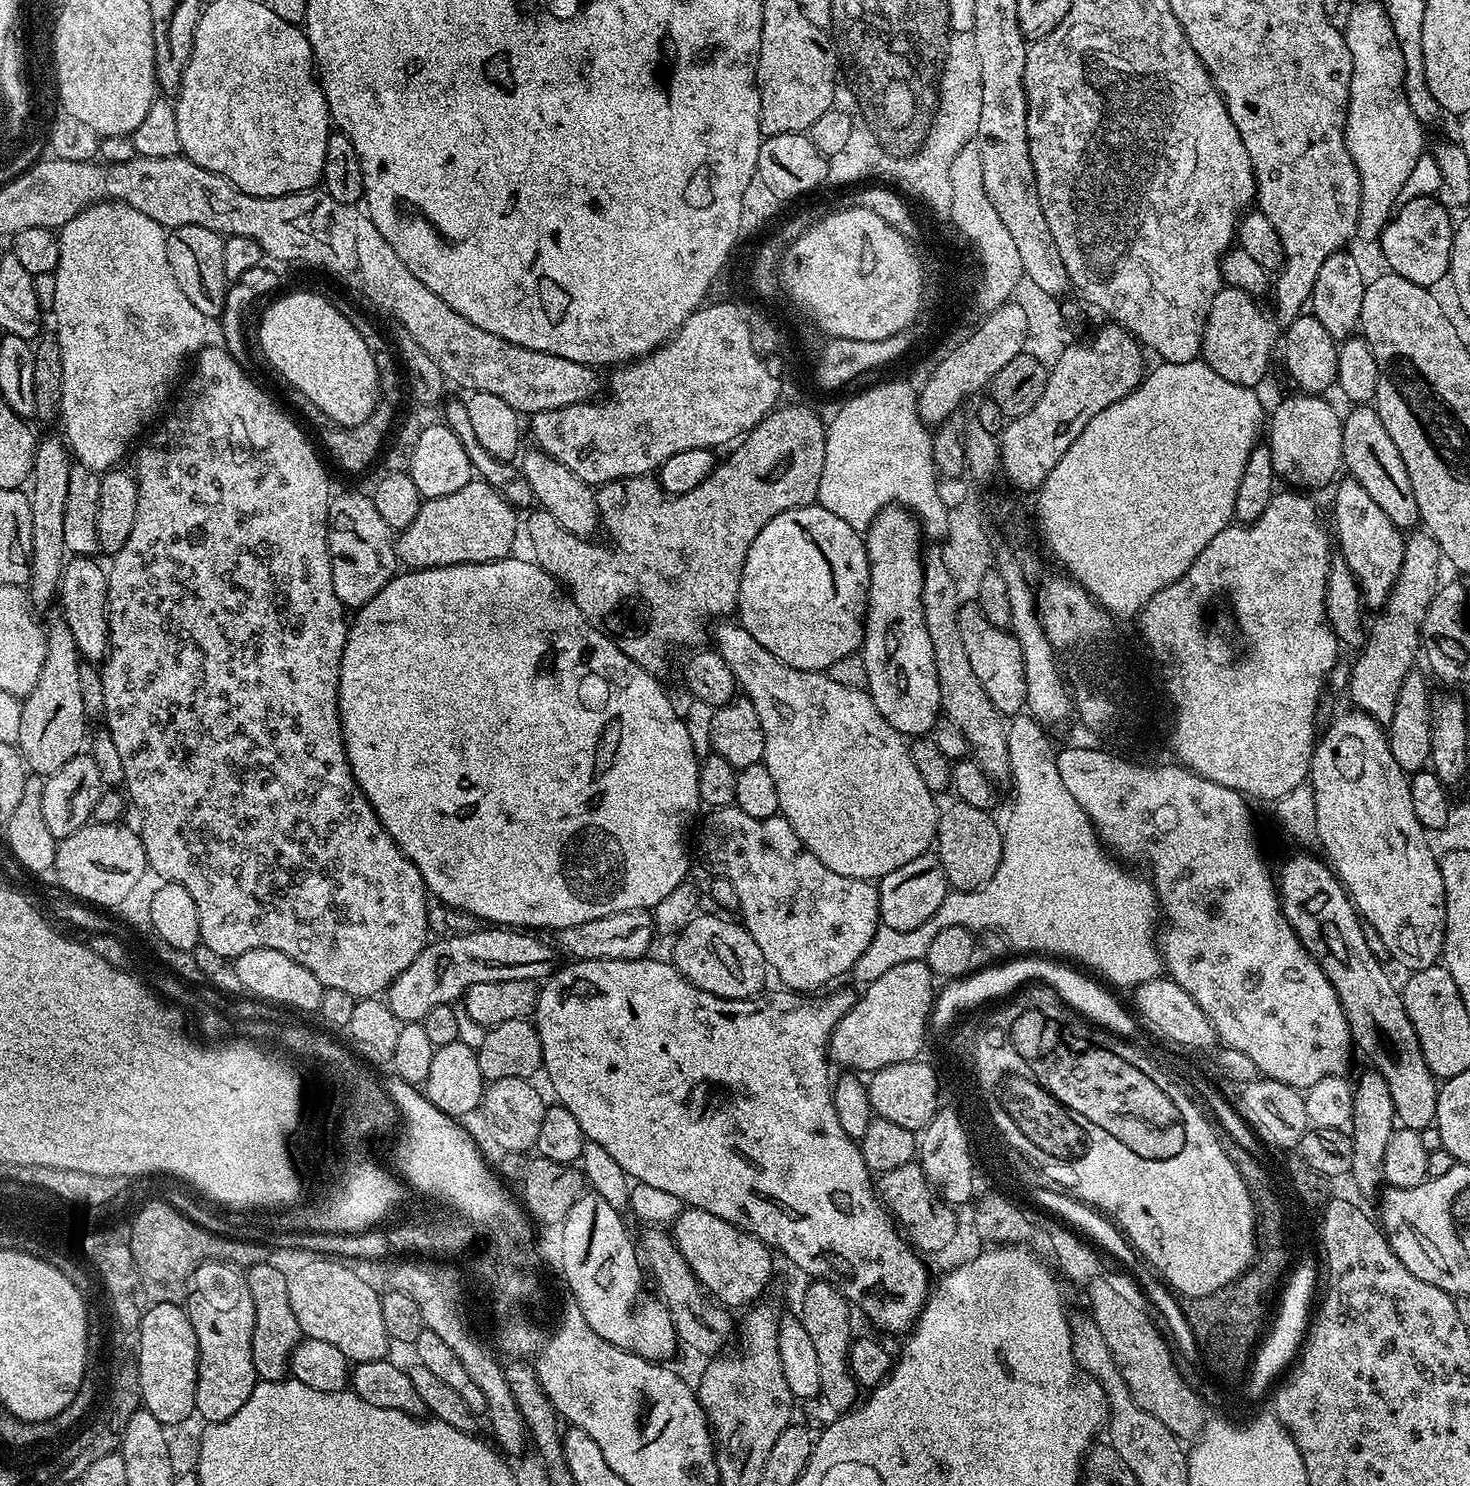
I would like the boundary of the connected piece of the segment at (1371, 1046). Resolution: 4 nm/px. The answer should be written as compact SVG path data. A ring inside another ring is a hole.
M1300 854L1292 856L1284 865L1278 868L1278 891L1280 893L1280 909L1284 911L1286 922L1298 934L1302 946L1322 966L1326 978L1330 978L1330 986L1338 994L1338 1002L1342 1002L1342 1010L1346 1014L1346 1022L1350 1026L1353 1045L1369 1060L1371 1067L1382 1078L1386 1078L1386 1086L1390 1086L1390 1098L1394 1102L1396 1119L1403 1127L1424 1130L1436 1118L1438 1106L1438 1078L1430 1070L1426 1058L1422 1054L1422 1046L1414 1026L1404 1009L1404 997L1392 985L1385 965L1376 960L1374 954L1366 946L1365 935L1362 934L1362 917L1352 903L1351 896L1344 891L1336 873L1319 855Z

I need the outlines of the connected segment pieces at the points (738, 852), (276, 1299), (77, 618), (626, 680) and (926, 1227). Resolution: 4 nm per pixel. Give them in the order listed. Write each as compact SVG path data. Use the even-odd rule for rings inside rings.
M735 806L731 808L713 808L707 814L709 816L704 821L701 819L699 824L701 823L700 852L704 855L705 862L708 863L709 873L726 878L726 882L730 882L734 886L734 890L738 894L738 906L740 907L739 919L750 934L750 938L754 938L754 942L758 942L758 950L762 950L762 958L765 964L768 965L774 976L777 976L784 983L781 985L794 992L812 994L823 989L820 988L823 984L828 984L831 980L838 979L839 976L847 977L851 973L852 967L856 965L858 958L866 950L866 946L870 946L870 942L880 924L880 893L877 885L871 880L846 878L846 874L834 874L834 870L830 870L830 866L822 866L819 858L804 845L802 838L798 838L798 834L794 834L790 822L779 814L770 818L750 818L750 814L746 814L741 808Z
M255 1264L247 1269L250 1298L254 1298L254 1338L252 1357L254 1370L260 1380L282 1380L289 1375L292 1351L302 1339L298 1318L290 1307L290 1286L288 1277L269 1264Z
M72 556L60 576L58 604L74 634L76 649L81 657L93 662L108 655L108 573L105 565L95 564L91 556Z
M515 555L505 560L495 560L485 564L451 564L437 568L418 568L404 570L392 577L370 602L355 609L348 625L346 646L342 650L342 666L338 678L338 706L340 707L340 729L344 735L344 749L352 767L354 778L362 790L374 814L382 822L382 826L392 835L394 842L418 866L418 874L422 874L424 887L433 897L437 896L439 903L445 908L454 908L458 912L466 912L480 922L487 922L492 926L507 926L517 930L544 930L552 928L559 930L566 926L578 926L582 922L590 922L594 918L606 918L606 914L618 914L622 910L638 910L639 908L653 909L662 902L662 898L670 898L670 893L677 886L685 883L688 876L688 844L684 835L688 827L697 819L696 811L702 808L698 794L698 774L700 760L694 754L694 746L690 746L690 734L686 731L683 715L672 705L668 692L659 684L653 673L647 672L638 662L626 658L622 650L606 634L602 634L578 610L578 606L567 595L556 579L545 572L539 564L528 560L516 560Z
M919 1163L898 1166L898 1170L883 1173L878 1180L881 1204L888 1209L893 1221L917 1253L940 1252L956 1236L957 1209L936 1195Z

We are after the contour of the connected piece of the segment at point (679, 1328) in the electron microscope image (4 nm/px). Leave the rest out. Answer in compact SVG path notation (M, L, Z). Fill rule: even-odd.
M648 1230L644 1237L639 1237L638 1248L642 1253L643 1263L652 1271L656 1279L656 1288L660 1291L659 1299L672 1316L672 1325L676 1328L676 1339L681 1345L689 1344L704 1358L712 1358L723 1353L728 1339L734 1336L734 1320L727 1307L717 1302L705 1292L704 1287L696 1281L696 1275L690 1270L686 1258L672 1241L671 1235L664 1230Z

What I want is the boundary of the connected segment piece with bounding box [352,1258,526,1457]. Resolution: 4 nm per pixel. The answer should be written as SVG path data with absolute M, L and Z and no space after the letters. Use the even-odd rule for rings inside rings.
M392 1259L359 1260L355 1261L352 1267L358 1278L376 1293L380 1295L406 1293L408 1297L414 1299L418 1305L418 1312L422 1315L425 1329L437 1334L438 1338L442 1338L442 1342L446 1342L446 1346L450 1346L450 1350L454 1350L454 1355L458 1358L458 1362L462 1362L466 1374L470 1374L470 1378L474 1378L474 1383L477 1384L478 1390L482 1390L482 1398L486 1398L488 1407L486 1421L488 1420L489 1426L492 1427L492 1436L496 1439L497 1444L495 1447L505 1457L516 1455L519 1457L525 1451L525 1449L523 1450L524 1444L526 1446L525 1424L516 1409L514 1397L507 1386L504 1372L492 1348L485 1342L483 1344L468 1329L464 1320L463 1308L456 1307L456 1292L446 1282L442 1282L438 1276L434 1276L430 1272L418 1270L417 1261Z

